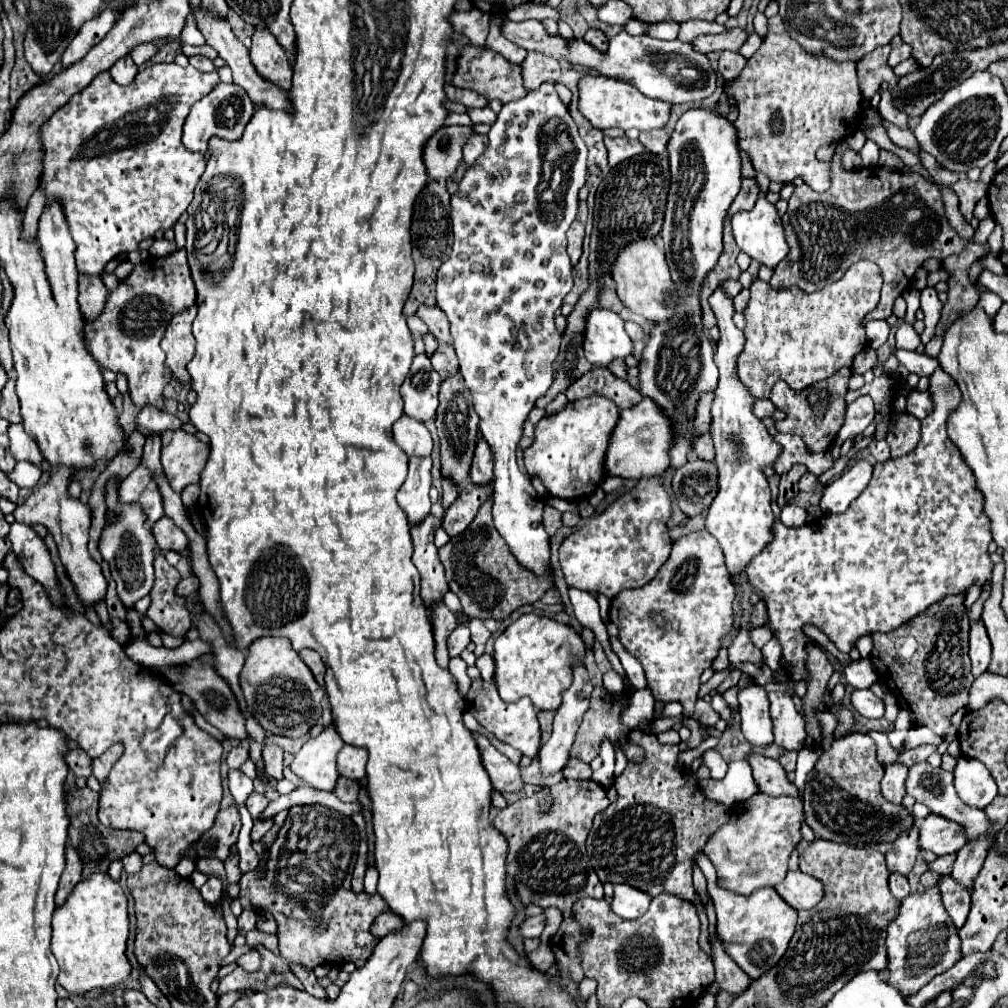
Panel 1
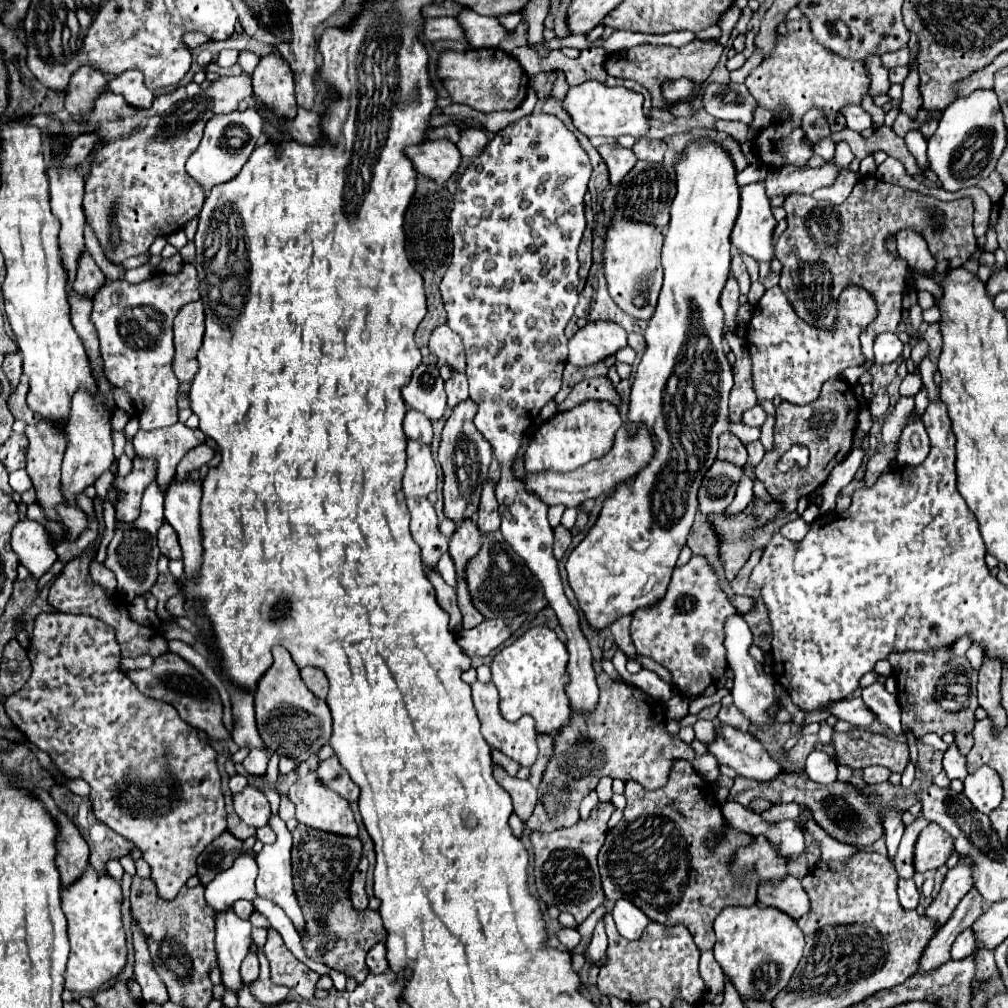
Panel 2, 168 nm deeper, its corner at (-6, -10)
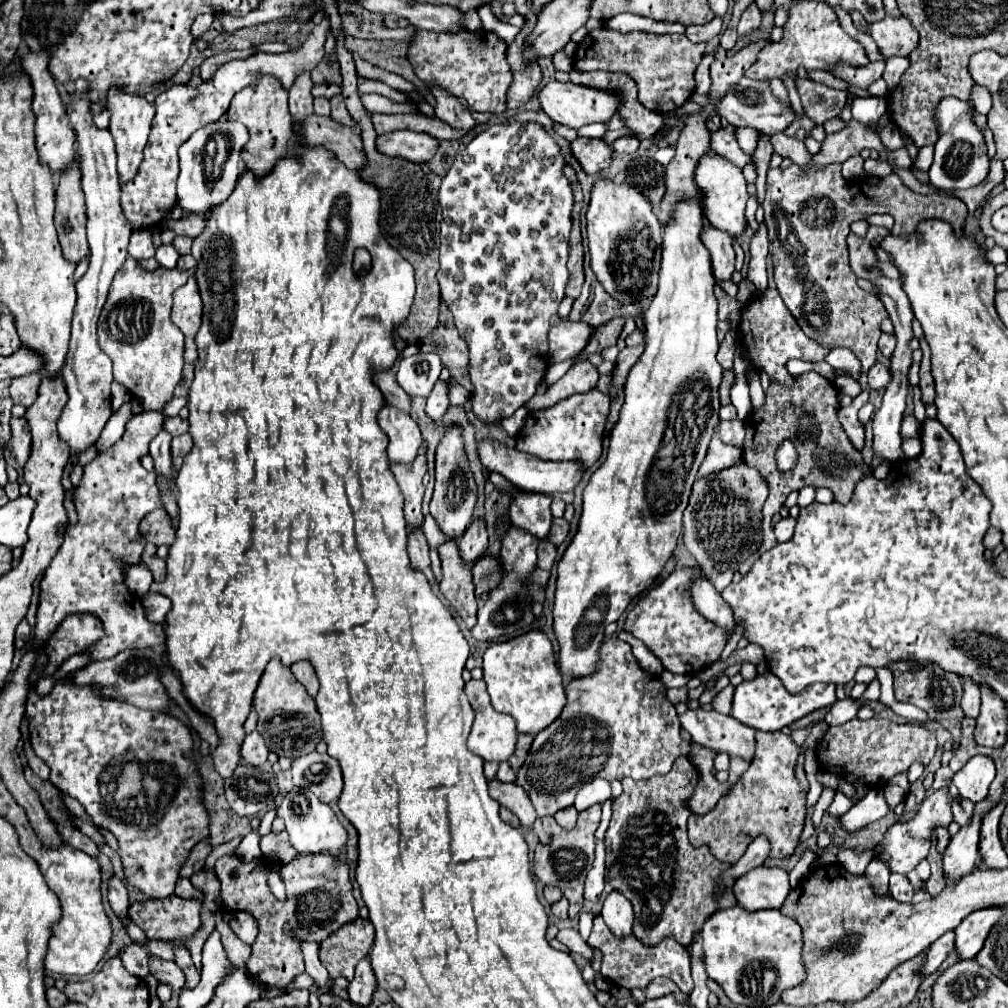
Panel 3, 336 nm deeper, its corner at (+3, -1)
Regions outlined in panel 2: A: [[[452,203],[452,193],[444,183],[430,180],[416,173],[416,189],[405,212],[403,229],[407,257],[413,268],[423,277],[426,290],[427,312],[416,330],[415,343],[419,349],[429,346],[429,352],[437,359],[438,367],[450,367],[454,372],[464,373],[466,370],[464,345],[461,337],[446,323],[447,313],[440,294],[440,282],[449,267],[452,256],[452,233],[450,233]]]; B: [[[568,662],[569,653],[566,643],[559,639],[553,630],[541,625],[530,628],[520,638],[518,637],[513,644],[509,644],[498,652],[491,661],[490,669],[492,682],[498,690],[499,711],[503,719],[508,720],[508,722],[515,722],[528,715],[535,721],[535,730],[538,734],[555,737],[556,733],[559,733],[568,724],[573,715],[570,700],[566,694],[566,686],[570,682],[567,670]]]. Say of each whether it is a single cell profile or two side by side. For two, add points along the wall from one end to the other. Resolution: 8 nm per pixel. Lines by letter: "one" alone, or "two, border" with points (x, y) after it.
A: two, border (446, 323), (436, 326), (431, 331), (428, 344)
B: one

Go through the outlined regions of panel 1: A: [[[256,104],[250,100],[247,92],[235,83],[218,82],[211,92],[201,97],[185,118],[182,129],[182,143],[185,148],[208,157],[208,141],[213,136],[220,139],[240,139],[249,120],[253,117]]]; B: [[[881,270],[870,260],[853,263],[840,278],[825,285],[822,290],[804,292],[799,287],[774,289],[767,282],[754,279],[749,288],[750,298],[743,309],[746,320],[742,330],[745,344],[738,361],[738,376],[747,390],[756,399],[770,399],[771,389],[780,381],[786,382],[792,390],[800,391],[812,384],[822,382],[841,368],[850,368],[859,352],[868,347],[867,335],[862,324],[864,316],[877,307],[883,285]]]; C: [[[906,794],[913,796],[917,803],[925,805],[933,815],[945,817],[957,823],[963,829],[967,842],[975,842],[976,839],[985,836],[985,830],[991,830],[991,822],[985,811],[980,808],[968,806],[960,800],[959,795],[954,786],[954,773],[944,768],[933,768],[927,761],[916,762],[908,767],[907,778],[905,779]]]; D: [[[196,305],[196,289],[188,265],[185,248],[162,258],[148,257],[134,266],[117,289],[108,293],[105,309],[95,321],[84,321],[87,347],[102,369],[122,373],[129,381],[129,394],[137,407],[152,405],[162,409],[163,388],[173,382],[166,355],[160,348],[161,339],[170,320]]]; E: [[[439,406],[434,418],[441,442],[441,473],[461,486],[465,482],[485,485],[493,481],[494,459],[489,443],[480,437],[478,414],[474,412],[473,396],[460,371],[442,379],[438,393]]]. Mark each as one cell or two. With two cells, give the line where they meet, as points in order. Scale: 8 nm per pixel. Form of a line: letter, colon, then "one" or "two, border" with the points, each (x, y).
A: one
B: one
C: one
D: one
E: two, border (479, 436), (475, 442), (471, 463), (467, 472), (467, 481)

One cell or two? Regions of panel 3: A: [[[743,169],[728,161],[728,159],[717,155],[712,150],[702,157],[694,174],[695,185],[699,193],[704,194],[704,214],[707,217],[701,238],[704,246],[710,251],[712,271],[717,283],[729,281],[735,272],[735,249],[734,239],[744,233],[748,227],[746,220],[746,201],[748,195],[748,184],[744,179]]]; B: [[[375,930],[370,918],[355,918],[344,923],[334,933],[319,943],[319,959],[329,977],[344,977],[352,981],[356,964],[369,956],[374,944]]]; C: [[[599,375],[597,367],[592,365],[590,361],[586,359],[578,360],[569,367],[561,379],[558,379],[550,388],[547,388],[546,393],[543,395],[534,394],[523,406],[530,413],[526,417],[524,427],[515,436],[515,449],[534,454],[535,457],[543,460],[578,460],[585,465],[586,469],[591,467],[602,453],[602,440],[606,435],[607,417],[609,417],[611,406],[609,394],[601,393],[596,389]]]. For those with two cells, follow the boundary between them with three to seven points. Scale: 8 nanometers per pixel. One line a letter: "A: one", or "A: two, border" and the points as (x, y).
A: two, border (707, 222), (727, 232), (733, 239)
B: one
C: two, border (595, 388), (585, 392), (576, 392), (558, 400), (551, 406), (530, 411)

